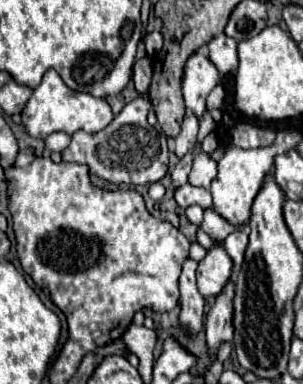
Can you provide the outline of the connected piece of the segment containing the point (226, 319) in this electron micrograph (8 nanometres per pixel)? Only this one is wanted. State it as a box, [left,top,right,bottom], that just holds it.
[206,279,234,353]

